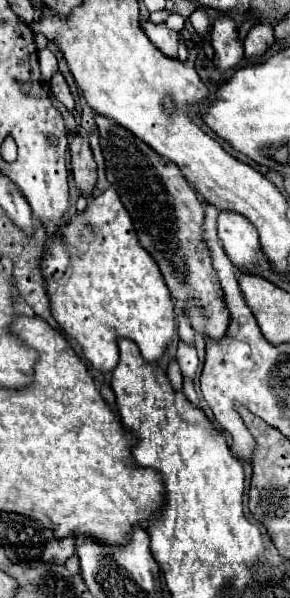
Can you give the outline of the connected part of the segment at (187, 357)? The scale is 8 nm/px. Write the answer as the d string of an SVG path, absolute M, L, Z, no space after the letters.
M180 341L180 343L178 343L178 353L176 353L176 359L178 359L178 363L180 363L182 375L184 375L184 377L194 379L194 373L196 373L196 367L198 367L196 347L194 347L194 345L190 345L190 343Z

